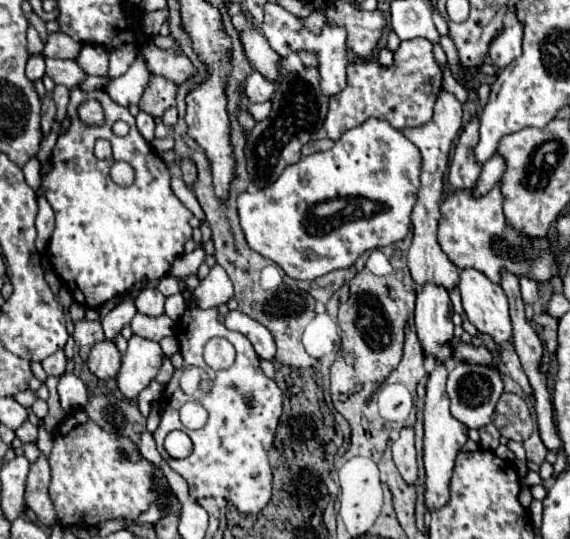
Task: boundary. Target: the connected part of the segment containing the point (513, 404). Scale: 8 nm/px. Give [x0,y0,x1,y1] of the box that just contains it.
[492,393,534,443]

